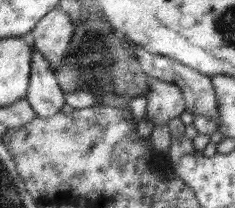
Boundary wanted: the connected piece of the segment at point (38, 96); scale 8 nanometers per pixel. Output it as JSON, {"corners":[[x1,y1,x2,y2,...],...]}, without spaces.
{"corners":[[32,34,23,35,32,50,32,66,25,100,38,118,49,118,65,108,65,94,58,85,56,74,46,57,32,45]]}

